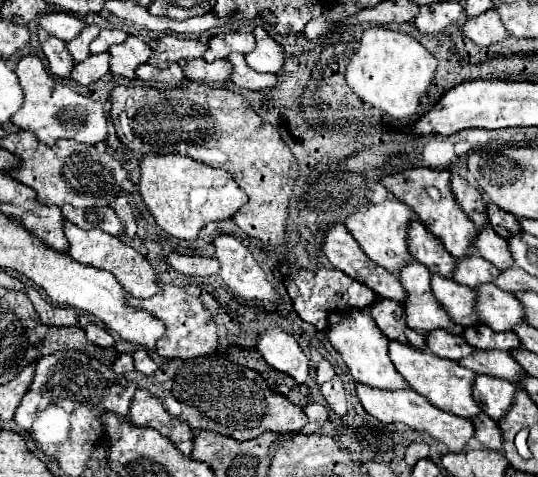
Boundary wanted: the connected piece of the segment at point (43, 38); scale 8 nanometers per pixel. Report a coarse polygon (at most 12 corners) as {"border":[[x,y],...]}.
{"border":[[38,27],[38,41],[50,71],[68,79],[74,59],[66,43]]}

